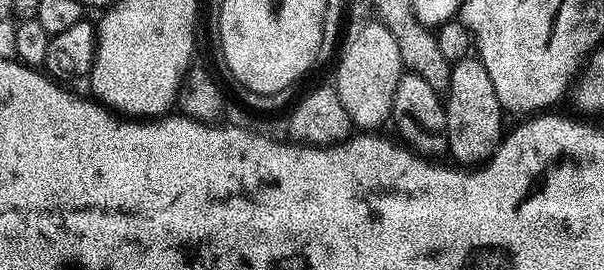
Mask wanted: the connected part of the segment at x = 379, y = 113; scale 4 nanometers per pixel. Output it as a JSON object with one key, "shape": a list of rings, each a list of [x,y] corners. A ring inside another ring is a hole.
{"shape":[[[371,18],[354,24],[350,29],[345,29],[340,40],[340,55],[337,57],[338,73],[332,80],[332,87],[338,92],[340,102],[344,102],[344,110],[348,110],[351,125],[358,130],[378,130],[382,123],[391,119],[392,98],[396,98],[396,86],[403,74],[400,46],[396,46],[396,38],[384,26],[381,20]]]}

